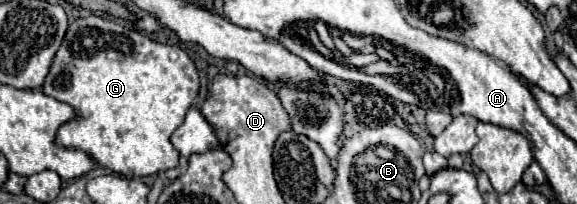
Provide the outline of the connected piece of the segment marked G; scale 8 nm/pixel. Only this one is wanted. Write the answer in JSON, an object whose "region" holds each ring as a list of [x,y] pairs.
{"region":[[[90,16],[78,18],[68,26],[66,38],[54,56],[42,90],[80,112],[80,120],[72,120],[58,130],[60,146],[84,150],[100,166],[126,178],[142,178],[178,166],[180,152],[172,146],[170,136],[182,124],[186,110],[194,104],[200,92],[200,76],[192,58],[180,46],[160,44],[130,26]]]}

